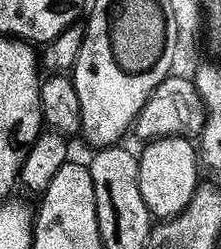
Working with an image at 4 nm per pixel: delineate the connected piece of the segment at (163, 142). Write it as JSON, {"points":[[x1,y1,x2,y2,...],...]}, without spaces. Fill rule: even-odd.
{"points":[[163,137,147,140,139,149,138,185,141,199,154,218,168,220,178,214,193,198,199,184,199,149,188,137]]}

